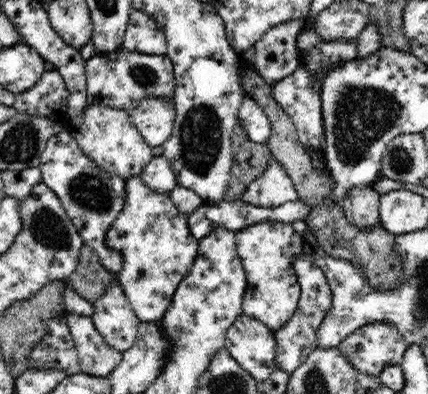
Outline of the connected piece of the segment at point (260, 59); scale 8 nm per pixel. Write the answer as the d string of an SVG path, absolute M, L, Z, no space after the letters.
M294 19L271 27L257 40L254 44L254 66L263 78L275 83L291 75L300 66L297 50L299 33L301 20Z

